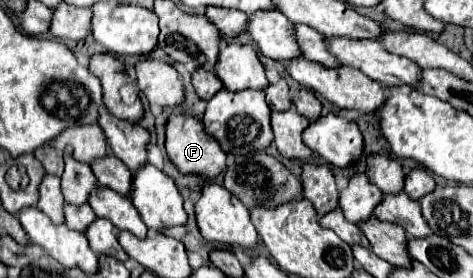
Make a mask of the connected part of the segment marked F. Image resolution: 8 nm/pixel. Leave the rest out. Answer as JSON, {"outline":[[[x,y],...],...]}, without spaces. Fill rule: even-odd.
{"outline":[[[175,114],[167,122],[167,142],[165,142],[169,160],[177,166],[181,174],[197,174],[205,178],[217,178],[225,172],[225,152],[219,148],[215,138],[211,138],[207,132],[203,132],[201,120],[187,116],[187,114]]]}

